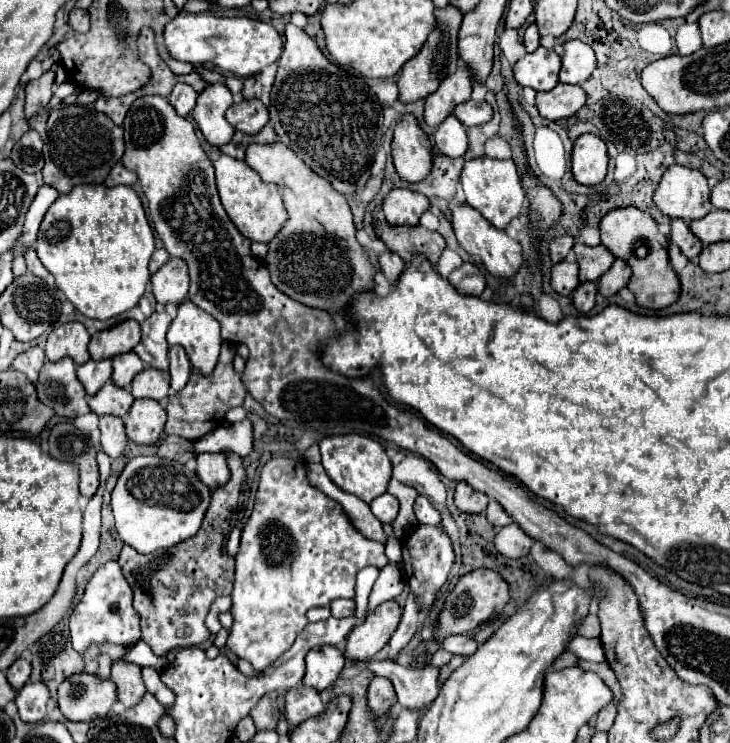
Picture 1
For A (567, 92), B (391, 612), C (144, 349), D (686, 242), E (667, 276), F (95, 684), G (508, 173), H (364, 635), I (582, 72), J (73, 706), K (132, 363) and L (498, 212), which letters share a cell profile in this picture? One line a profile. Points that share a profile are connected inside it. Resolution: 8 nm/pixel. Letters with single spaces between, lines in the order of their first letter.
A
B H
C
D
E
F J
G L
I
K

